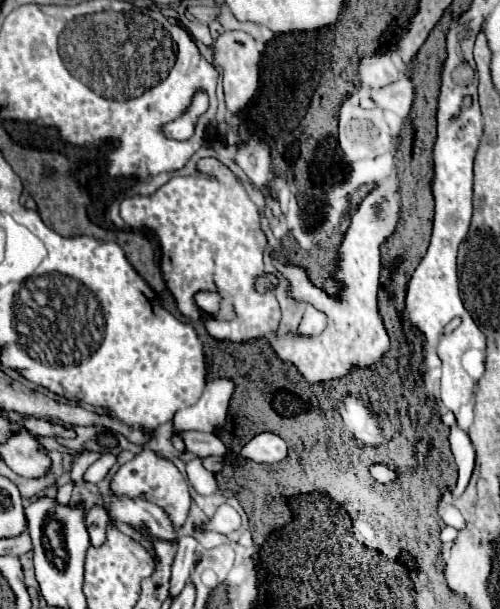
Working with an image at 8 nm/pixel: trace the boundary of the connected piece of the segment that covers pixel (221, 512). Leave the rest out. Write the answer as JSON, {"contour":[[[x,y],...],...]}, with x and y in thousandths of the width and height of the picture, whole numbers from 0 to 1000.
{"contour":[[[442,829],[434,836],[434,842],[410,862],[398,862],[398,869],[402,872],[434,872],[434,875],[458,878],[470,869],[478,869],[478,862],[482,862],[478,842],[462,829]]]}

